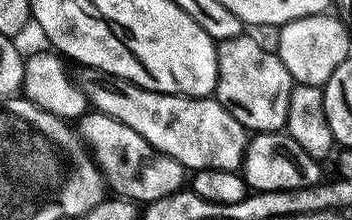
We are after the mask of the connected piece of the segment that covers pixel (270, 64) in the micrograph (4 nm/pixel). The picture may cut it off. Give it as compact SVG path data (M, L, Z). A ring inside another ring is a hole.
M249 34L223 40L218 49L216 99L251 133L281 132L286 127L292 81L277 51L265 48Z

